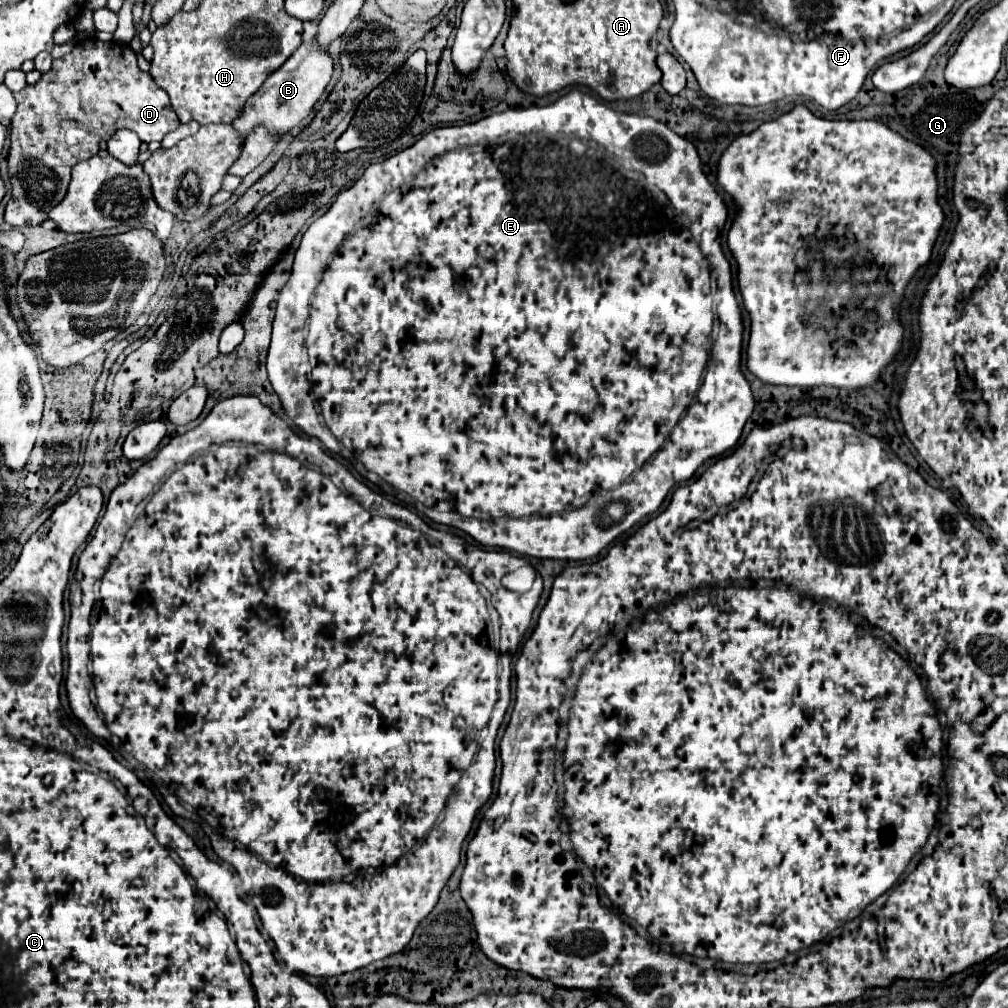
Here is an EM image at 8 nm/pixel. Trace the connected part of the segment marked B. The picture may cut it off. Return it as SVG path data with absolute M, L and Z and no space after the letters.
M316 39L302 43L292 53L292 57L278 71L274 71L272 77L268 77L264 81L264 85L258 89L258 93L246 101L244 113L232 125L236 127L236 131L242 137L246 137L246 133L256 125L266 125L274 133L276 131L288 133L292 127L296 127L304 117L308 117L312 113L314 105L318 103L318 99L326 91L328 83L332 81L332 73L334 73L334 61L332 61L328 49L322 49L316 43Z

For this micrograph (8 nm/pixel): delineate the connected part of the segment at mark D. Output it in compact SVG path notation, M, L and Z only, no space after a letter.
M92 37L80 39L66 57L54 61L52 69L44 73L36 85L24 87L22 91L14 93L14 97L18 109L10 121L8 151L8 175L12 191L4 211L6 223L14 227L40 225L42 221L46 221L48 211L66 195L70 183L70 169L78 161L94 157L98 153L100 141L108 141L118 129L130 129L142 141L150 143L162 141L170 131L174 131L180 125L178 115L172 111L168 95L154 83L150 73L138 69L138 59L130 45L126 47L118 41L104 43Z

